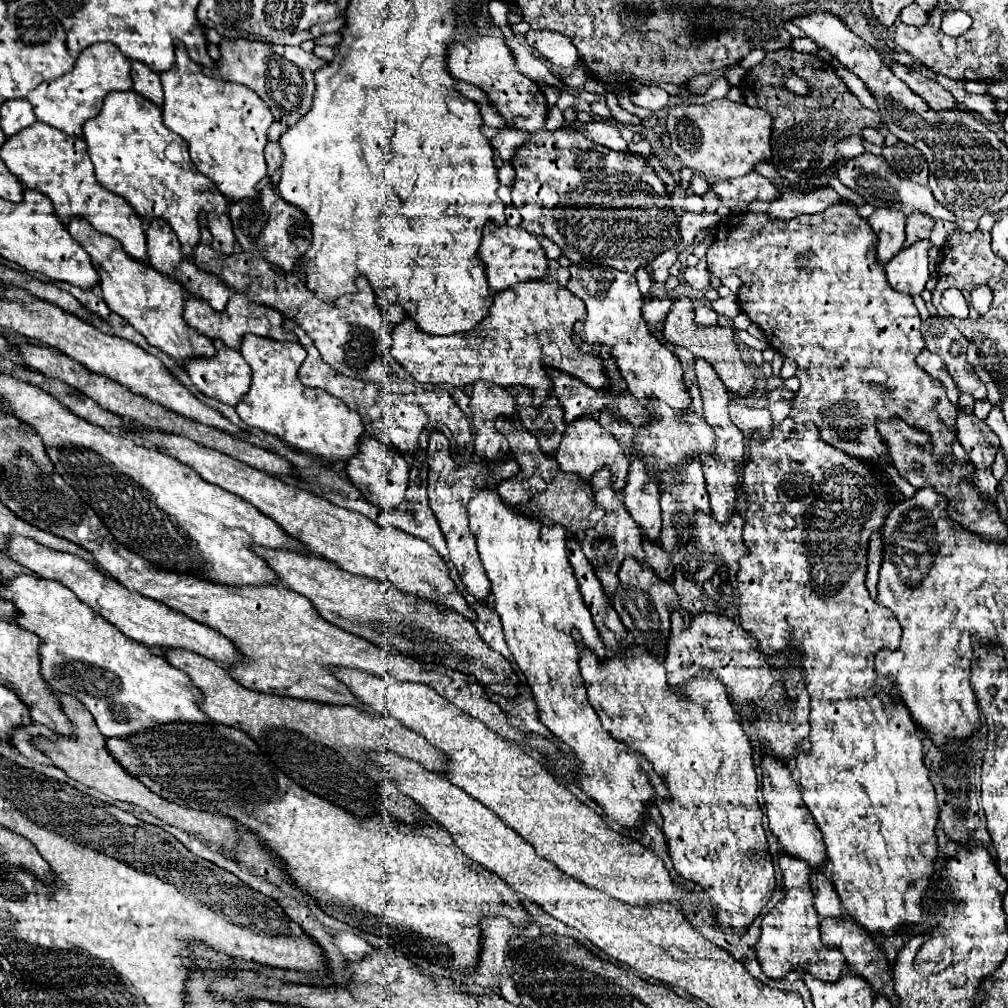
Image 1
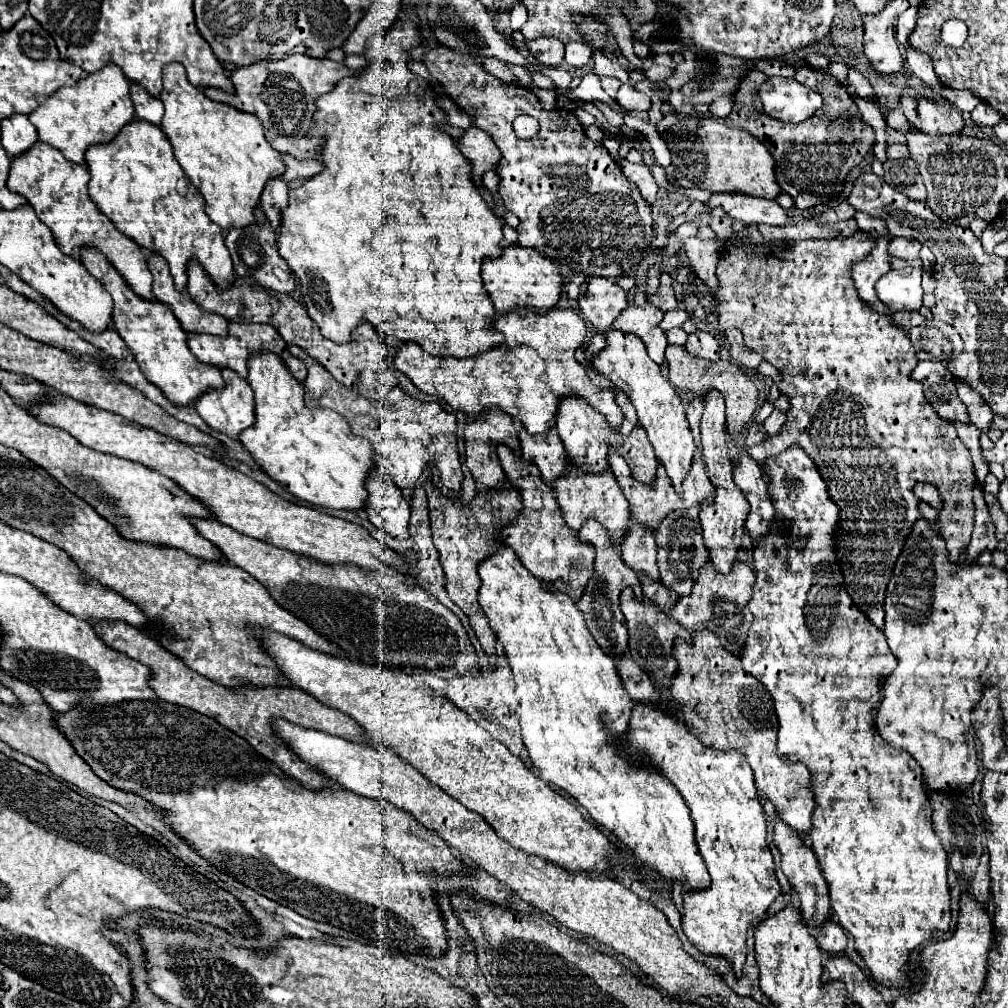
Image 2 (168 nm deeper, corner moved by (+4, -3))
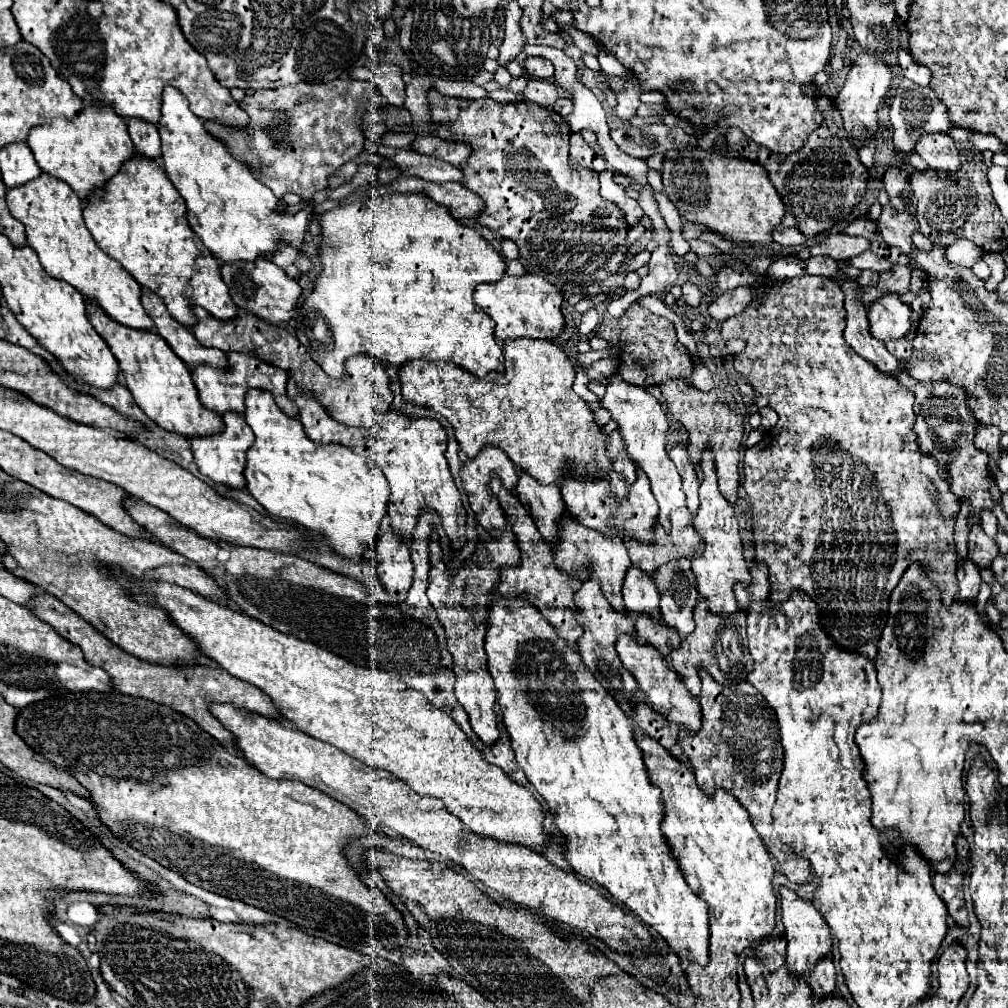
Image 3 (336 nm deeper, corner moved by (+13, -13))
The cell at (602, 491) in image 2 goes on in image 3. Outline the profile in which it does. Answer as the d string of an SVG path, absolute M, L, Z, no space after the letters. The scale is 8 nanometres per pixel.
M564 513L560 527L558 527L558 539L554 543L554 563L558 565L558 569L566 573L576 573L582 581L588 579L588 569L594 569L596 577L600 579L604 597L610 601L610 605L614 605L614 609L624 609L624 601L620 593L622 577L626 575L626 569L632 563L630 563L630 557L626 553L622 539L598 533L596 529L590 529L584 525L578 525L578 521L570 513Z

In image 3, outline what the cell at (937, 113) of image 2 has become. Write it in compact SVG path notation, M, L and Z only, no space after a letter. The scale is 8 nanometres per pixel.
M922 133L916 145L916 153L932 167L940 171L958 171L962 165L950 133Z

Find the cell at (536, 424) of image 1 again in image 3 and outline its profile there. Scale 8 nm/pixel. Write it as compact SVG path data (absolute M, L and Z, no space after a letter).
M520 471L516 493L518 493L518 497L522 497L522 503L532 513L532 517L534 517L540 533L546 537L546 541L554 541L558 519L566 511L562 495L560 495L560 487L556 483L542 485L532 475Z

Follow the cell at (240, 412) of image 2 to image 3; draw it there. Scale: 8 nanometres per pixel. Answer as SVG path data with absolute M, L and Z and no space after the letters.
M228 411L222 415L224 421L224 431L210 435L210 437L190 437L190 445L192 445L192 453L194 453L194 461L200 469L200 473L204 473L206 477L210 477L216 483L224 483L230 487L244 487L244 465L246 465L246 449L250 449L250 445L254 443L254 433L250 429L250 425L244 419L244 413L238 411Z

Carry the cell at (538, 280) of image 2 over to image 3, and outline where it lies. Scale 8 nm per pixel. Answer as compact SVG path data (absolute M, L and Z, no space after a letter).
M526 273L520 277L504 275L500 281L480 283L474 291L474 303L494 319L496 323L494 335L498 339L516 339L516 337L554 339L564 329L564 317L560 313L562 305L560 289L534 273Z

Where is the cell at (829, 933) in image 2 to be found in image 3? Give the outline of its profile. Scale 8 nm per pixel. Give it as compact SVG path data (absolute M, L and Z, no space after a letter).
M830 957L820 959L810 973L810 987L814 997L826 997L836 989L836 971Z

